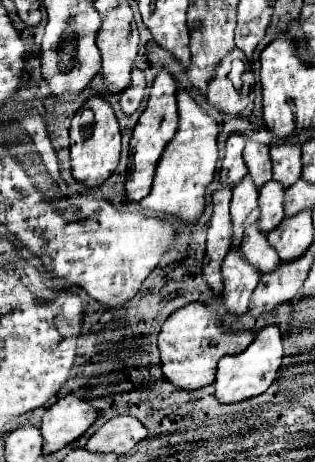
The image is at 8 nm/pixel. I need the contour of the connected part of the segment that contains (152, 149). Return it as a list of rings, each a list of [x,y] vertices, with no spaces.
[[[161,68],[155,82],[153,82],[153,86],[151,86],[151,96],[149,96],[147,108],[139,116],[139,122],[133,128],[133,136],[131,136],[131,158],[129,158],[129,174],[127,174],[127,184],[125,184],[129,200],[137,202],[137,200],[145,198],[151,192],[151,182],[153,182],[157,160],[159,160],[163,148],[167,146],[167,142],[177,132],[177,100],[175,100],[175,92],[177,92],[175,76],[169,70]]]

